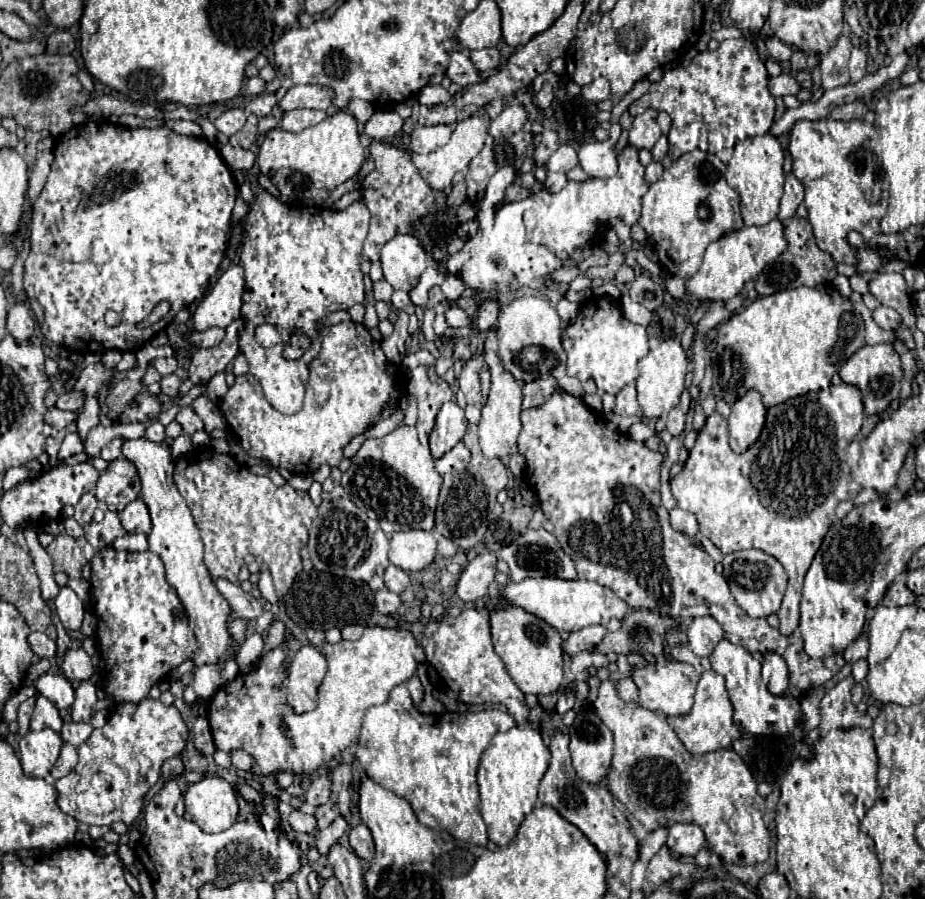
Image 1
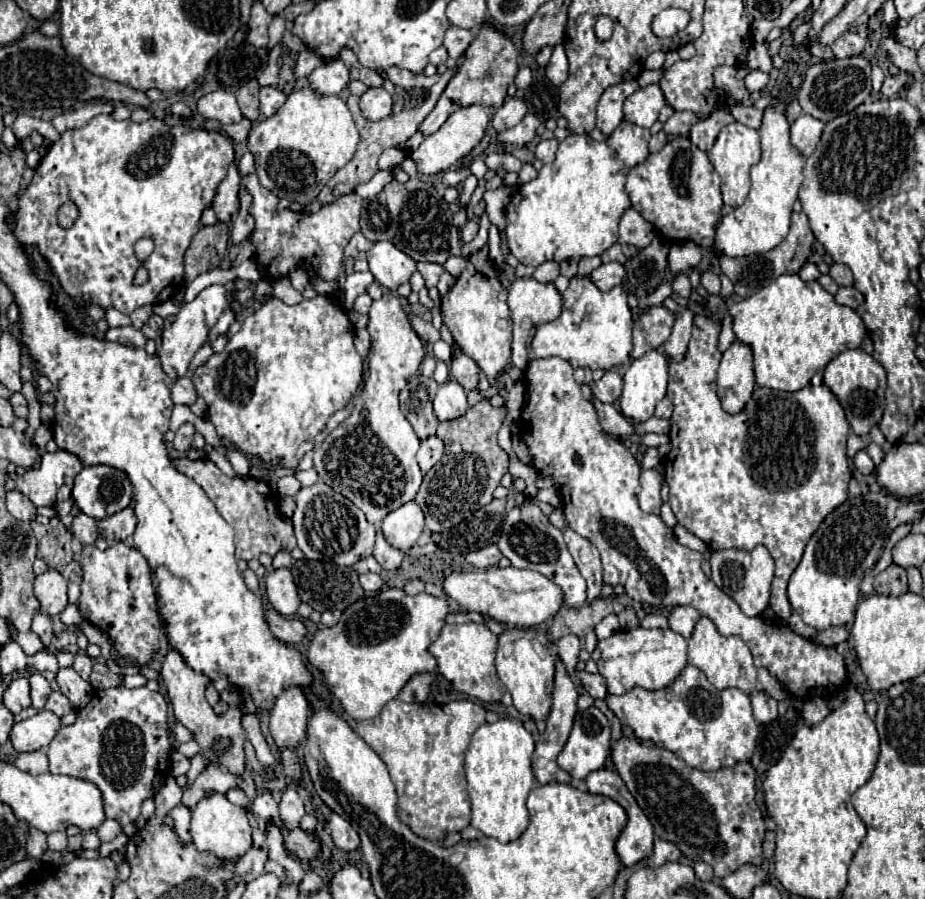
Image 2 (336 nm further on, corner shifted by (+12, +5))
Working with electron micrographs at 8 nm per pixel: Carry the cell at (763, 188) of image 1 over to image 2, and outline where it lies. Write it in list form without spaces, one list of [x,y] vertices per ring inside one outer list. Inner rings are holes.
[[[729,123],[721,129],[715,145],[711,151],[707,151],[709,161],[713,163],[715,171],[721,175],[721,193],[723,193],[723,203],[727,207],[739,207],[751,187],[749,181],[749,169],[761,159],[761,147],[759,147],[759,133],[751,127],[745,127],[741,123]]]

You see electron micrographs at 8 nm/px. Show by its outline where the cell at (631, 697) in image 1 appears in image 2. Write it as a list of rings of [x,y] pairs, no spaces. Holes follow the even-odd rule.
[[[581,671],[581,673],[579,673],[579,681],[581,681],[583,689],[585,689],[593,699],[605,699],[607,687],[605,687],[605,679],[603,679],[599,673],[591,675],[591,673],[587,673],[587,671]]]

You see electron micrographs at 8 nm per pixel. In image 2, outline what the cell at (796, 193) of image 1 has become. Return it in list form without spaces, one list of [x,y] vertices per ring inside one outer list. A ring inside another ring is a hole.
[[[801,113],[797,117],[797,121],[791,125],[791,143],[807,157],[807,153],[815,151],[815,145],[821,139],[823,127],[825,127],[823,121],[815,119],[807,113]]]

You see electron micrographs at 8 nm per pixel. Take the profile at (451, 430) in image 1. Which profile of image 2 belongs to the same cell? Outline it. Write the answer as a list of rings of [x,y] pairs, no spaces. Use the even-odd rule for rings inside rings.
[[[449,379],[447,383],[439,385],[437,397],[433,401],[433,407],[435,407],[435,415],[437,415],[439,421],[457,419],[469,407],[467,405],[467,393],[455,379]]]

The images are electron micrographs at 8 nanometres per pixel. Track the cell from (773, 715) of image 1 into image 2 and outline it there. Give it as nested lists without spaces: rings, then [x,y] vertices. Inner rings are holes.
[[[701,617],[693,629],[693,635],[689,637],[689,663],[693,667],[701,669],[717,689],[737,687],[745,693],[755,691],[757,669],[753,665],[753,657],[751,657],[749,647],[739,637],[719,635],[719,631],[715,629],[715,625],[709,617]]]

